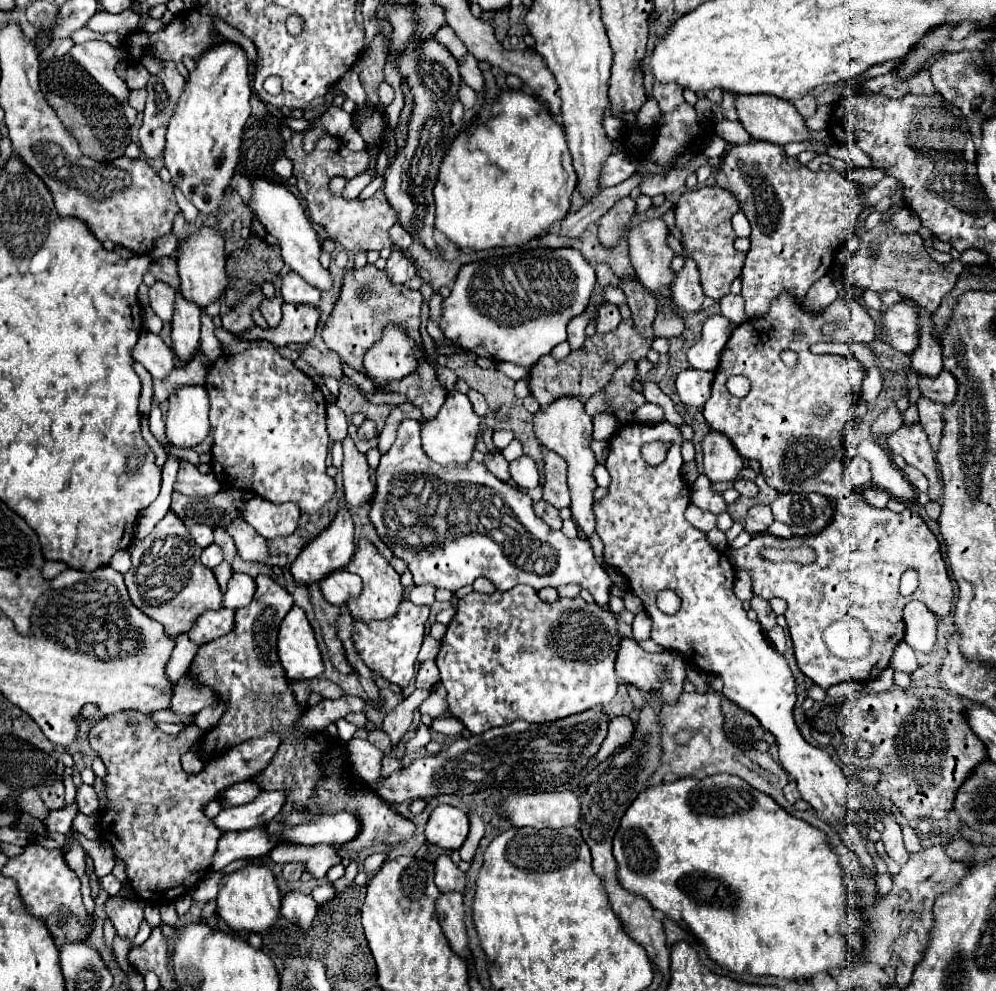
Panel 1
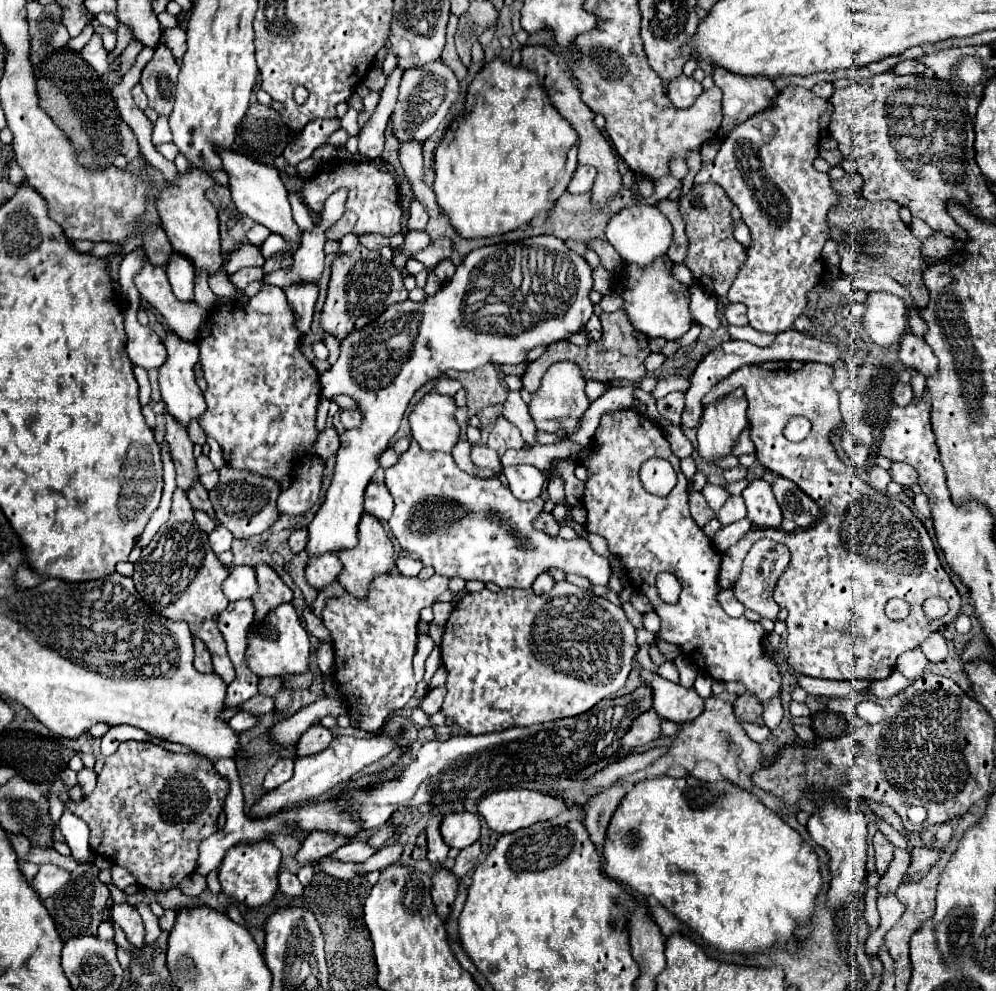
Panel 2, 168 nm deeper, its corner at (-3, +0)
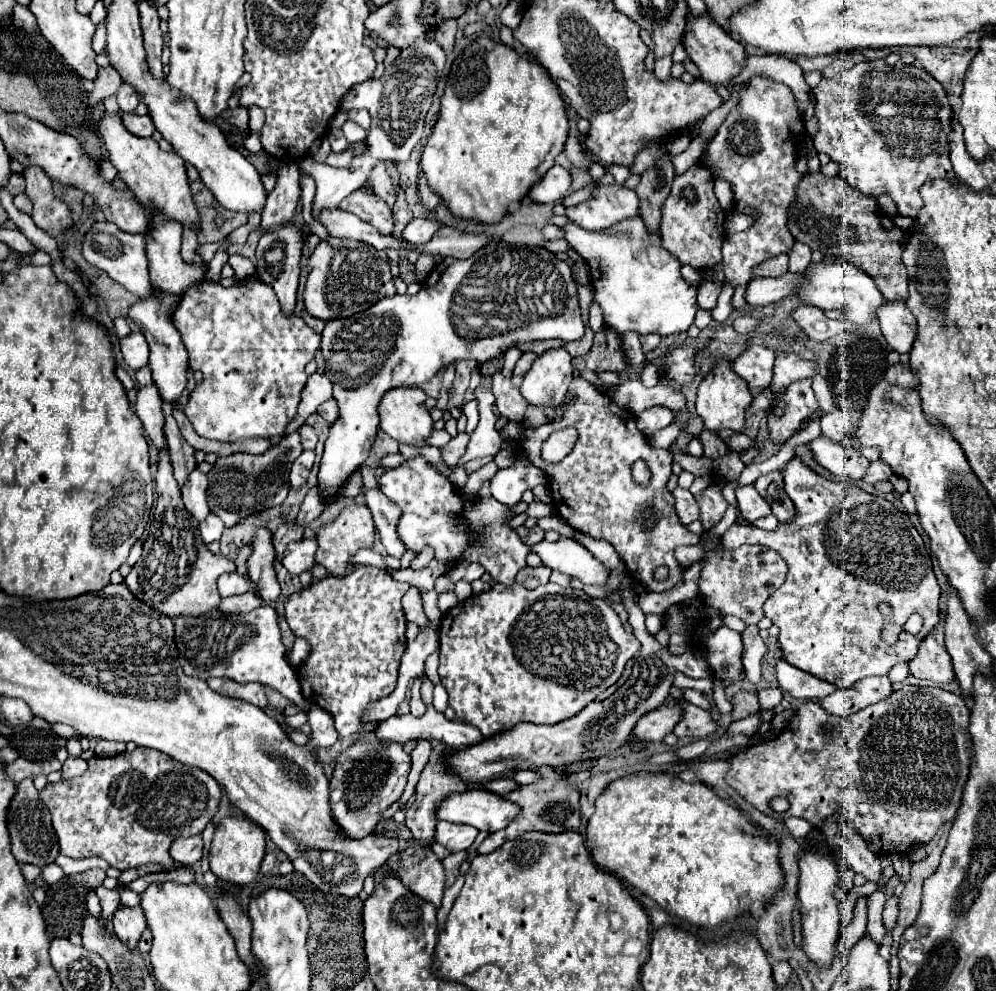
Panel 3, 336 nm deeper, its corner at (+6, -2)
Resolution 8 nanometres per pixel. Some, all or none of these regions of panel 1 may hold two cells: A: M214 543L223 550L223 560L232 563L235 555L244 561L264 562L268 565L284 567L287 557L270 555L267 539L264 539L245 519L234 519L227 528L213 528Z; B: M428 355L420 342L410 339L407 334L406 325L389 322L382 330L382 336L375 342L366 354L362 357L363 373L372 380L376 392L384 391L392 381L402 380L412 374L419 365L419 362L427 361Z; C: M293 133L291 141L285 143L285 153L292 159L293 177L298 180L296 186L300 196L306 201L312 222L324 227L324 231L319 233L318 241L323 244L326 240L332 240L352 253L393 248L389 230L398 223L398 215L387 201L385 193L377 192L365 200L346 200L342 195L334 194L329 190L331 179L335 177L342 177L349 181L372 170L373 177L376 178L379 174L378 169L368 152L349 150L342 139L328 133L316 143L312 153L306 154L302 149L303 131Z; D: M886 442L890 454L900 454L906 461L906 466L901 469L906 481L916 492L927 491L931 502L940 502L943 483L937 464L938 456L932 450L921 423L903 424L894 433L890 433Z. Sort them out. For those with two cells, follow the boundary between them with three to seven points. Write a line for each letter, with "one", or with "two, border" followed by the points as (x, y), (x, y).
A: two, border (225, 529), (233, 540), (237, 554)
B: one
C: one
D: two, border (906, 465), (913, 465), (926, 478), (928, 483), (927, 491)

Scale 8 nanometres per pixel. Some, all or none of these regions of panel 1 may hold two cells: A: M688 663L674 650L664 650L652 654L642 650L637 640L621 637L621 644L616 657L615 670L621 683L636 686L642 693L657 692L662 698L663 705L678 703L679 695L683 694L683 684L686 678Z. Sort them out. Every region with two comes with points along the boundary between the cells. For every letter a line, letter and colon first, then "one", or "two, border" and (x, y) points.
A: one

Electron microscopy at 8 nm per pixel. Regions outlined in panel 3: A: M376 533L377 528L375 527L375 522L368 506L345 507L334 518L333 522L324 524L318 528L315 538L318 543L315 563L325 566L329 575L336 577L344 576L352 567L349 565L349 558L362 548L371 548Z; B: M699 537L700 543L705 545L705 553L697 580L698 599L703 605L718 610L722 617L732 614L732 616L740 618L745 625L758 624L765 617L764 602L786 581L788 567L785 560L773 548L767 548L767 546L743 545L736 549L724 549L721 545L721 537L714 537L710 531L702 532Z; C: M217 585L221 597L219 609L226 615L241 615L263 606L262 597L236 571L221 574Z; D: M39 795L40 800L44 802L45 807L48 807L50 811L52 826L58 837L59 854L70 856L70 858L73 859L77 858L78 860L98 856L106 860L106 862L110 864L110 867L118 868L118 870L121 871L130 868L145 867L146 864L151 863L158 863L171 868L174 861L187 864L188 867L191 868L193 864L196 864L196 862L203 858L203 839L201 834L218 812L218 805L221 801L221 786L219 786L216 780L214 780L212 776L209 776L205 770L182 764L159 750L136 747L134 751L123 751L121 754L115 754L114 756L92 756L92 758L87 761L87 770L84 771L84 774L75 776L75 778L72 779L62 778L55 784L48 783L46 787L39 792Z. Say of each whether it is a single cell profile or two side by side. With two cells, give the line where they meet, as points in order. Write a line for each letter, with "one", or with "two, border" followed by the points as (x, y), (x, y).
A: one
B: one
C: two, border (251, 589), (243, 593), (221, 598)
D: two, border (200, 835), (181, 835), (174, 839), (167, 849), (168, 854), (174, 860)

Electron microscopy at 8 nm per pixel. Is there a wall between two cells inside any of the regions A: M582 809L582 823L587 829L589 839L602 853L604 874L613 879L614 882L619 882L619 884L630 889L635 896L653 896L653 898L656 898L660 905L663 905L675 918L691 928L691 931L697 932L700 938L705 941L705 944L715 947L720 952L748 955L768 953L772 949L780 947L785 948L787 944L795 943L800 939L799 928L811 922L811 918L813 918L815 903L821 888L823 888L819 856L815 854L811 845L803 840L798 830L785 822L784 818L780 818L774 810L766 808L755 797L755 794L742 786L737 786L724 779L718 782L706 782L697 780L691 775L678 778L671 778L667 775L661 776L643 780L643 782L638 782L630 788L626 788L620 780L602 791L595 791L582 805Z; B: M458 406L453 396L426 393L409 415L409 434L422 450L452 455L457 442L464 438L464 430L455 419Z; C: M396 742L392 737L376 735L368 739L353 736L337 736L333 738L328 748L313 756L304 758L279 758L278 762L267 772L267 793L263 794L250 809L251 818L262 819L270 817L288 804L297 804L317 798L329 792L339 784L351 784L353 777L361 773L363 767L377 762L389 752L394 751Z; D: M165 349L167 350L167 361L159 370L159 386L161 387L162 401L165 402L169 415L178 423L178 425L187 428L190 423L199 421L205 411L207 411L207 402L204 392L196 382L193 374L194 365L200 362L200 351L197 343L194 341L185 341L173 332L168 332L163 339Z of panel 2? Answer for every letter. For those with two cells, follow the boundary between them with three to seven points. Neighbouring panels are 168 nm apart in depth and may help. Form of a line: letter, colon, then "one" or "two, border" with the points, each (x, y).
A: two, border (627, 788), (609, 822), (601, 851)
B: one
C: two, border (294, 760), (293, 773), (290, 777), (271, 790)
D: one

